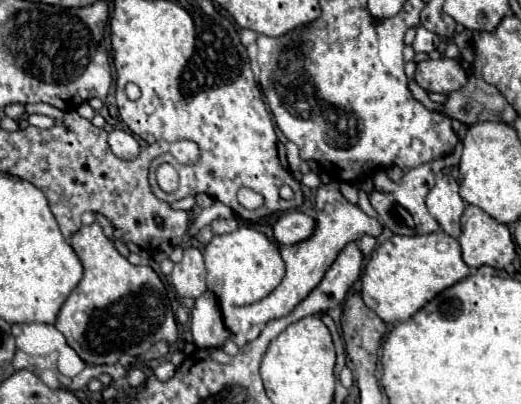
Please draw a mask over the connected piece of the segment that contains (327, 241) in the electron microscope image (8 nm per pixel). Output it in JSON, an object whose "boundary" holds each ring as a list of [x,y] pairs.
{"boundary":[[[334,181],[328,185],[322,185],[316,195],[316,229],[314,229],[312,237],[308,237],[306,241],[300,241],[296,245],[280,247],[282,259],[286,263],[286,277],[262,301],[240,307],[240,315],[238,315],[240,329],[248,331],[252,325],[264,325],[270,319],[286,317],[322,281],[322,277],[334,263],[336,255],[346,247],[348,241],[358,241],[362,235],[378,237],[380,233],[382,233],[382,225],[378,223],[378,219],[368,217],[358,205],[348,203],[342,197],[342,193]]]}

